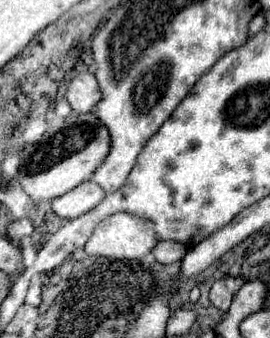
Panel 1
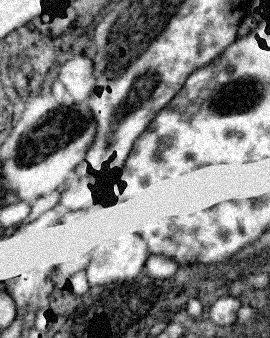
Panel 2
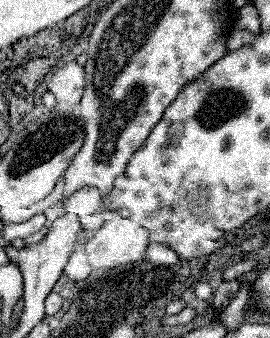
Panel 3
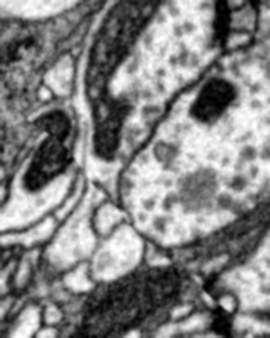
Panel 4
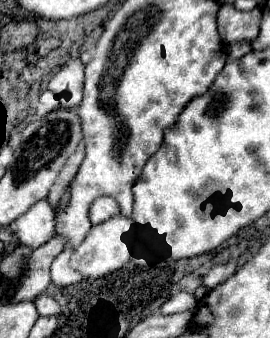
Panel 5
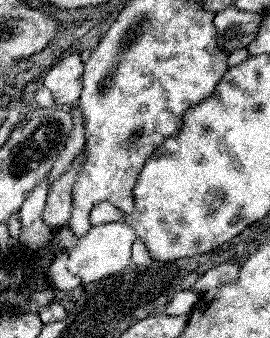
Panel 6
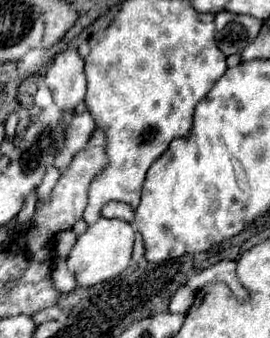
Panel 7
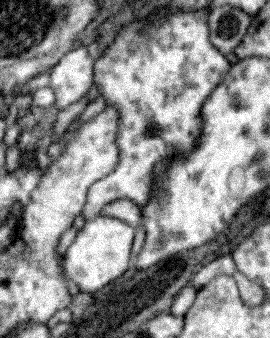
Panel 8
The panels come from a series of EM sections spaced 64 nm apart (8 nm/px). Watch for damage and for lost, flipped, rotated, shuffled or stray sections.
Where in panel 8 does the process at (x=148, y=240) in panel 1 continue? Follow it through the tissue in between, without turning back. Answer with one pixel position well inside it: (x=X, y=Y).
(x=101, y=254)

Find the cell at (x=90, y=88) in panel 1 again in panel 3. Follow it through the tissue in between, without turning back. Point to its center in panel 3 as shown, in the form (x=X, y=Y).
(x=67, y=85)

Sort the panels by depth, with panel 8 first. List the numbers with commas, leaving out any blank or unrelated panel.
8, 7, 6, 5, 4, 3, 2, 1

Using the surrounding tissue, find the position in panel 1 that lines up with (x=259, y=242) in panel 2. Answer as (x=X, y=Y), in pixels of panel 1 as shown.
(x=250, y=216)

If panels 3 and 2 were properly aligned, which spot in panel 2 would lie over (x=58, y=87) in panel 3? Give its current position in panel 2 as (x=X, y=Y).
(x=61, y=77)

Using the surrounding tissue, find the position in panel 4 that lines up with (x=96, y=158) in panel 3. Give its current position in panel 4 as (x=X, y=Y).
(x=95, y=152)

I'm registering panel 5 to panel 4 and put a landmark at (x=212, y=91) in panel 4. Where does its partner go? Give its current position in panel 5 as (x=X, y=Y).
(x=219, y=99)

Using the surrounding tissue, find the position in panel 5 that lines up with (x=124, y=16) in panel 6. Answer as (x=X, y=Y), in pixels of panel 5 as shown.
(x=123, y=17)

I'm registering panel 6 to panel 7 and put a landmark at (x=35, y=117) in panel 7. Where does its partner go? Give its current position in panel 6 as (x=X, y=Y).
(x=34, y=115)

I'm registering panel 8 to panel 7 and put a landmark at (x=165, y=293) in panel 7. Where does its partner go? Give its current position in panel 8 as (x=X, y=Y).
(x=165, y=294)

